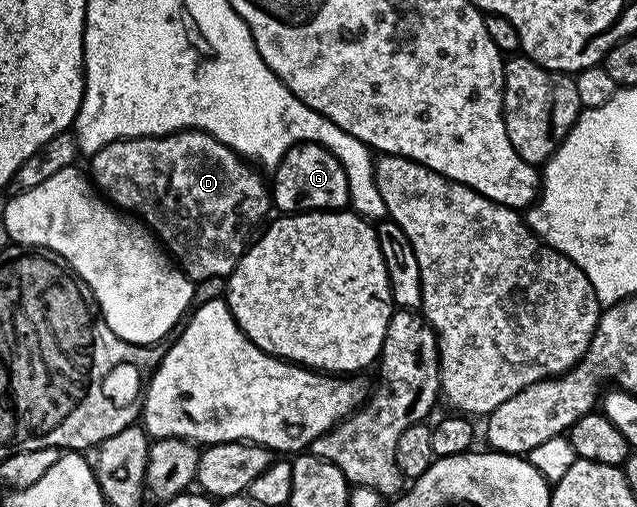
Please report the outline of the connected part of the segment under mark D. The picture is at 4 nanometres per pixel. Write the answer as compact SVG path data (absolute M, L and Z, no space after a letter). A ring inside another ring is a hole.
M175 131L171 135L154 135L144 139L115 139L96 155L90 156L89 163L92 184L120 212L136 211L140 215L136 216L159 240L179 270L192 281L230 276L243 256L251 227L259 222L262 224L268 218L267 210L270 212L273 207L268 180L263 180L254 166L248 165L234 151L204 131Z

